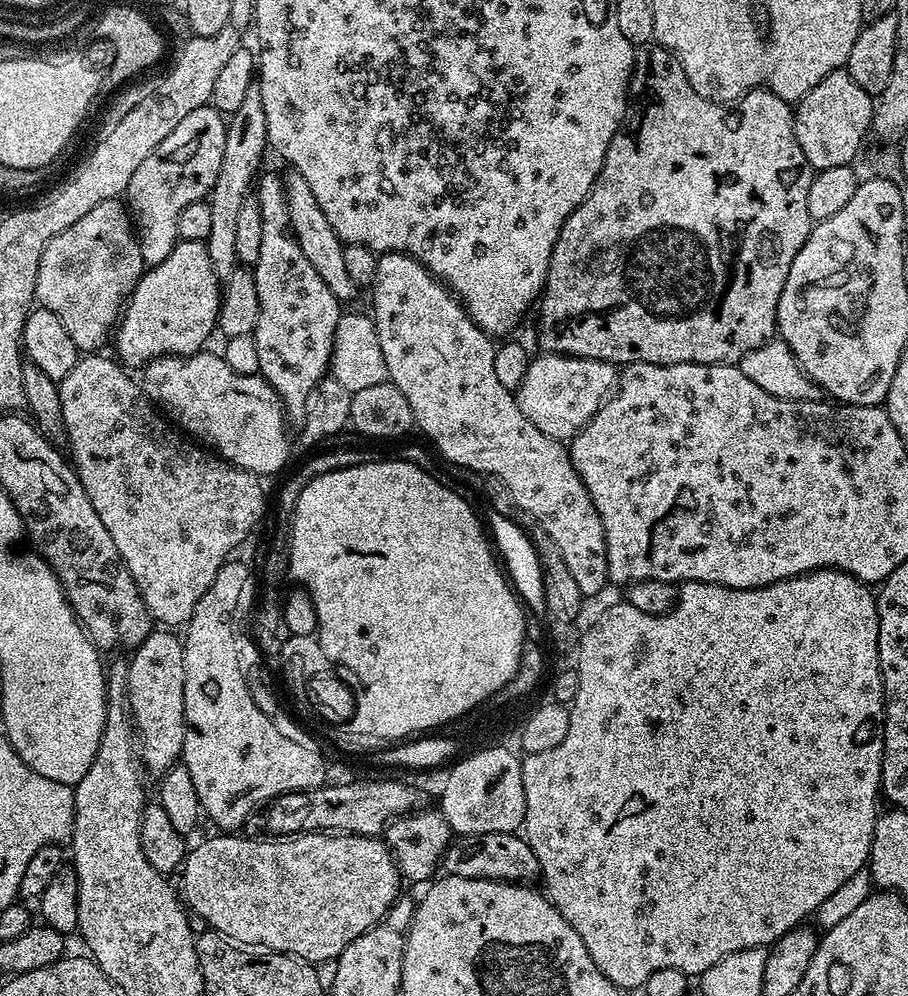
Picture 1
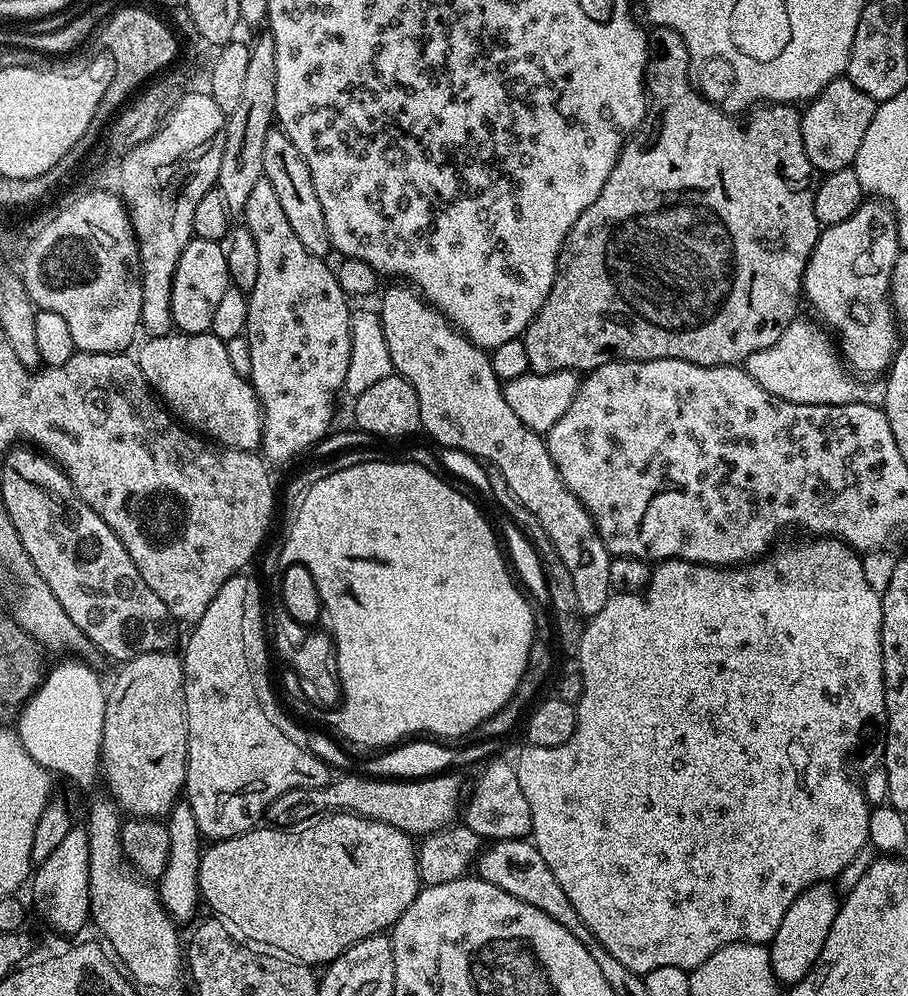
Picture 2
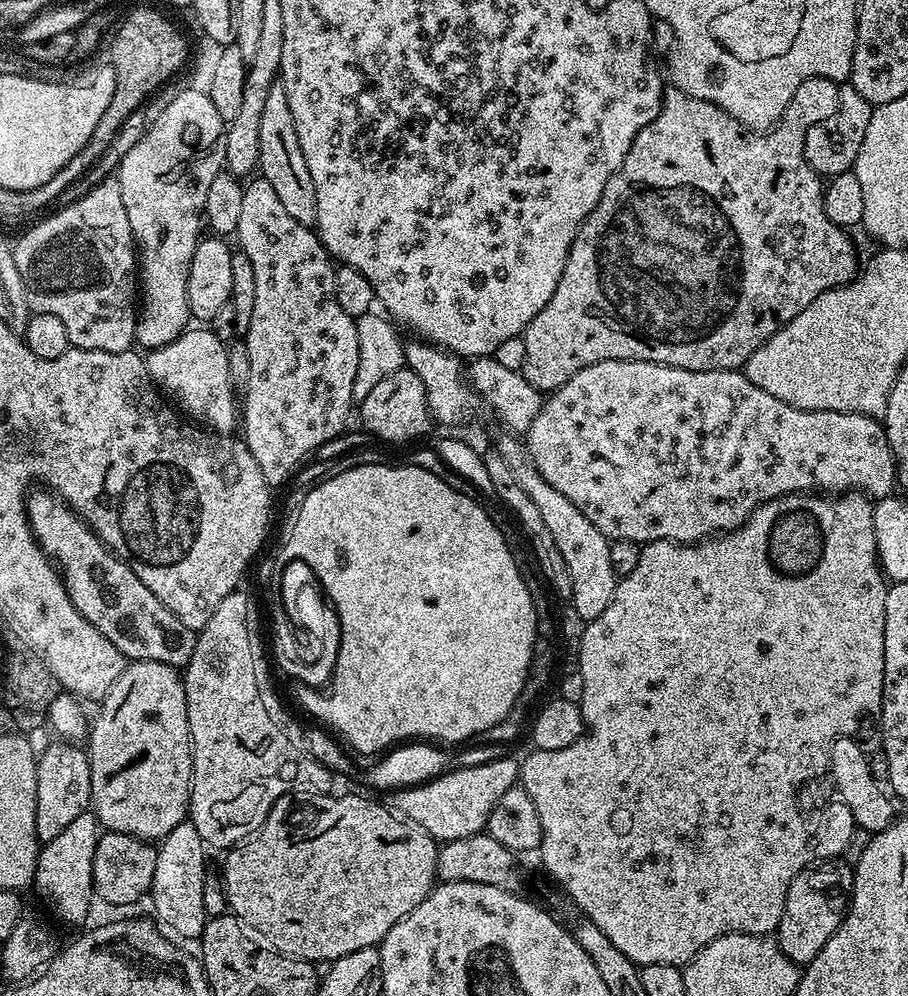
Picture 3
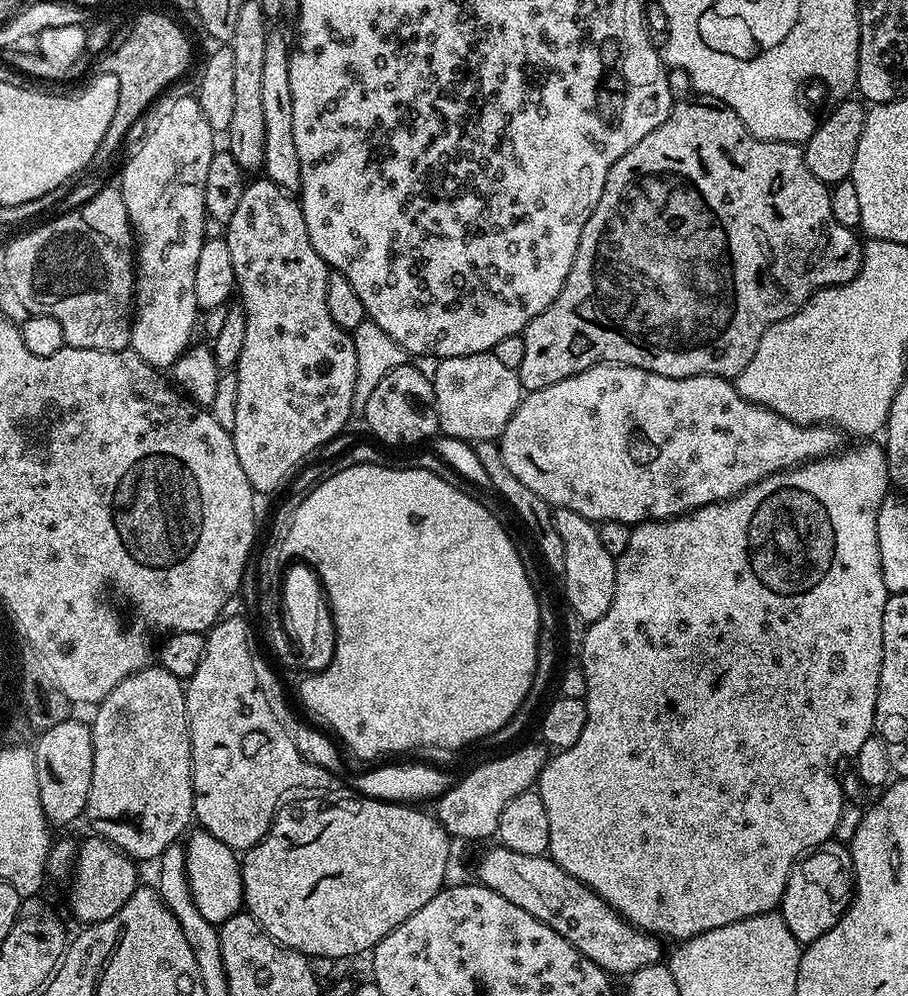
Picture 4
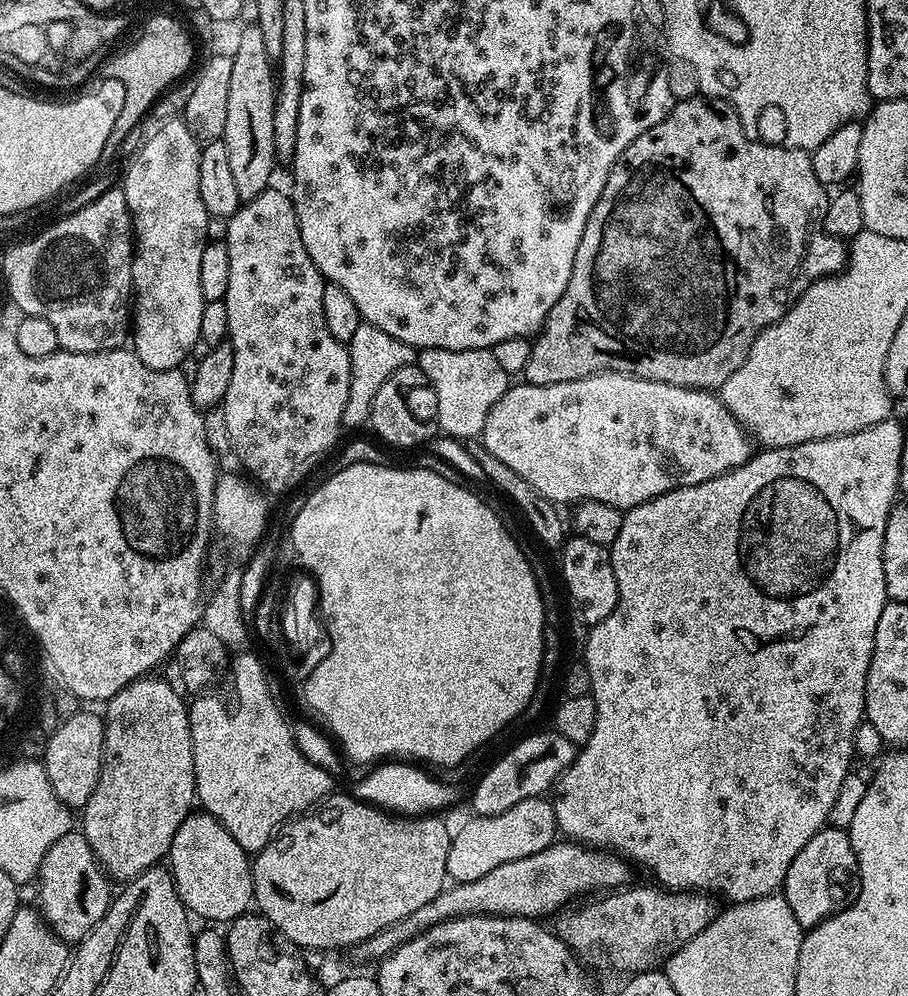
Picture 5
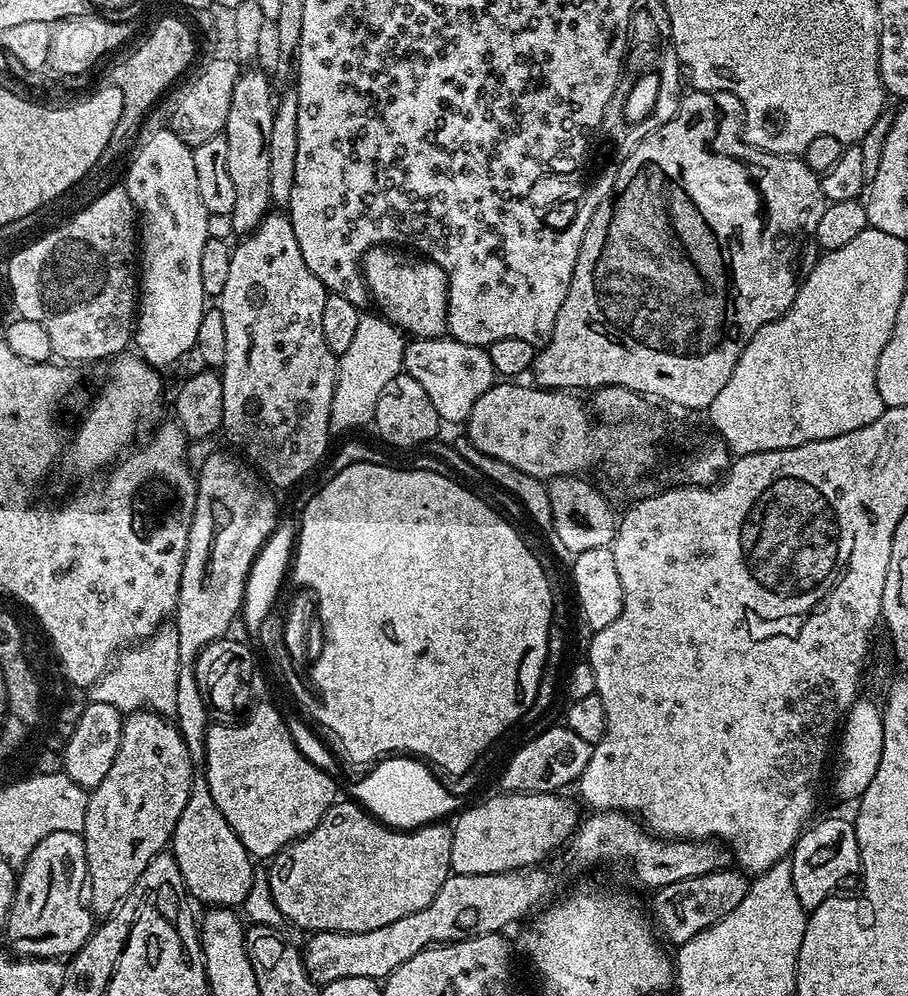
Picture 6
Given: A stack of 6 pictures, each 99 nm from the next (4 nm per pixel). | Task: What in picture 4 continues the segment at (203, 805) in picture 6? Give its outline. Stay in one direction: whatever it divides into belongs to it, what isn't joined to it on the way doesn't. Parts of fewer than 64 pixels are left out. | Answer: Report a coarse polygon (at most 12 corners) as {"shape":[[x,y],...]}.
{"shape":[[203,830],[185,841],[196,908],[217,926],[243,909],[241,859]]}

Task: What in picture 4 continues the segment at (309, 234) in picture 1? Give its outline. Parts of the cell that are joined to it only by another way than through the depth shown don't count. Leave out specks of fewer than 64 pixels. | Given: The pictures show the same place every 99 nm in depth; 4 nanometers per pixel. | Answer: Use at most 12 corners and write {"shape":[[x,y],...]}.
{"shape":[[266,38],[262,172],[279,188],[300,191],[294,142],[290,40]]}

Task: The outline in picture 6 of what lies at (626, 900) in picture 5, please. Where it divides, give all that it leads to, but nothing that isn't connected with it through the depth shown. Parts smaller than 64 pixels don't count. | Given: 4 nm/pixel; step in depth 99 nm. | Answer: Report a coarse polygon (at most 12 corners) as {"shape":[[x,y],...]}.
{"shape":[[732,866],[651,893],[651,923],[685,944],[746,898]]}

